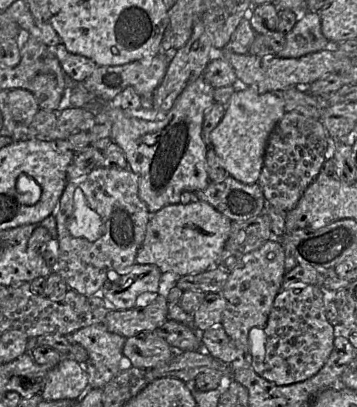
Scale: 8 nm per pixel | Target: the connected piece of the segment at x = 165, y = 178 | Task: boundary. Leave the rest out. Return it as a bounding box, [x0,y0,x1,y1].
[95,76,214,214]

